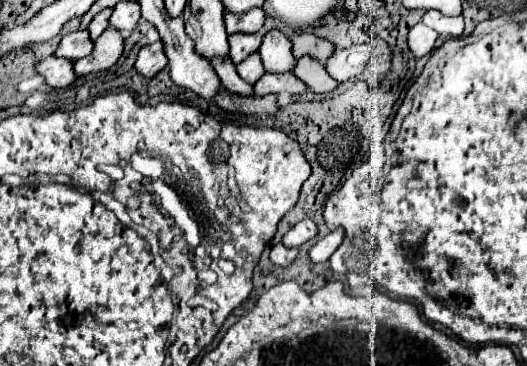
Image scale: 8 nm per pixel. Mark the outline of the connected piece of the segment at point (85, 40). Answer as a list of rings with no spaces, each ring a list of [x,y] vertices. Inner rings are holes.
[[[77,30],[61,38],[55,56],[67,58],[67,60],[79,60],[83,56],[89,56],[93,50],[93,42],[89,40],[87,30]]]

